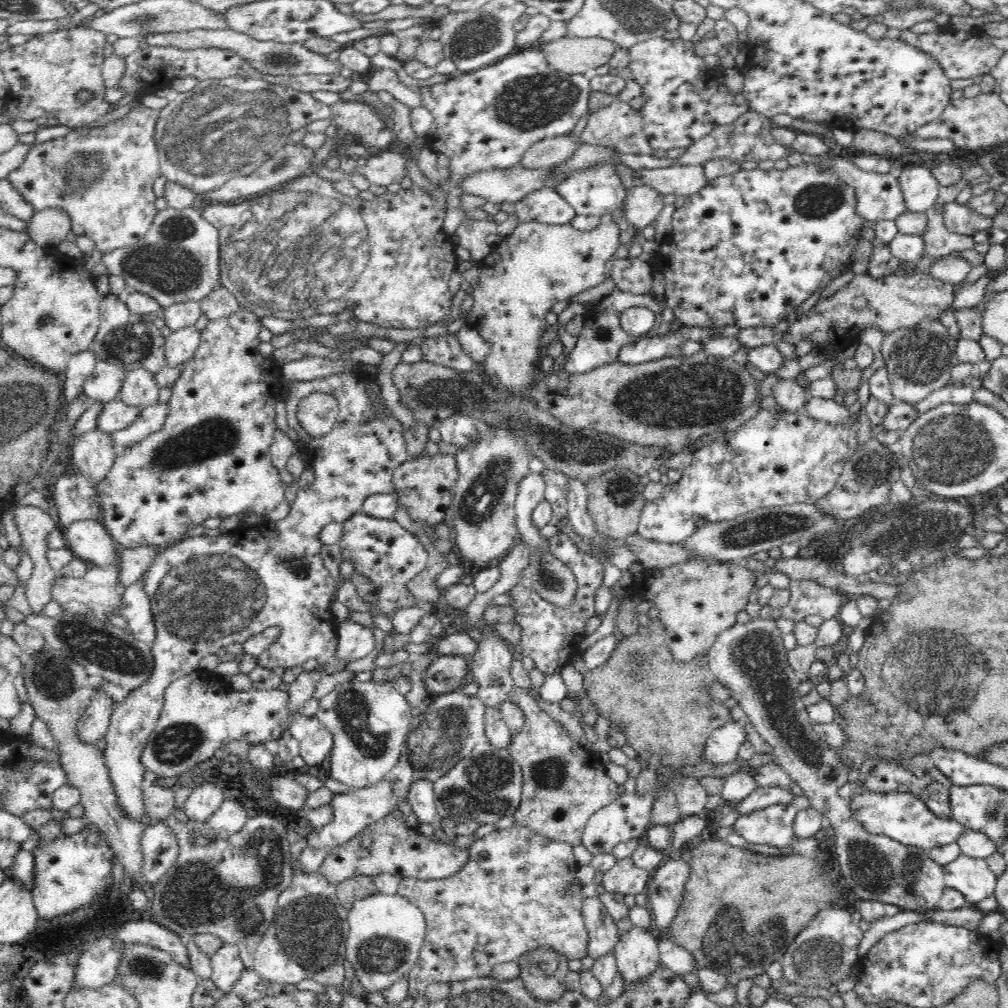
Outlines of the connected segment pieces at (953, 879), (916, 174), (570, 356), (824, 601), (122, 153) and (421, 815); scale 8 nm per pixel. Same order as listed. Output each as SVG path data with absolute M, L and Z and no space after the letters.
M962 855L960 858L956 858L952 864L948 864L948 866L944 866L943 868L946 877L946 886L961 892L972 906L995 894L998 876L990 870L986 860Z
M913 164L904 166L897 179L904 203L906 203L906 210L926 212L934 206L941 184L929 168Z
M616 288L612 293L605 293L602 301L597 302L594 312L590 316L585 316L586 320L581 333L577 336L577 343L566 356L564 371L570 375L585 374L596 370L600 366L614 364L619 360L620 351L628 343L633 343L639 337L628 334L621 327L621 317L626 310L630 308L648 308L655 313L655 323L652 330L649 330L644 336L653 337L658 335L658 328L663 322L663 308L660 306L659 298L654 294L636 295Z
M791 580L789 590L791 595L785 607L773 610L766 605L759 616L772 620L784 616L784 618L792 618L797 623L804 621L806 616L818 614L828 620L837 616L844 603L844 598L840 593L820 585L818 581Z
M140 103L117 120L96 127L85 125L72 129L64 137L36 143L28 151L25 161L10 172L9 179L24 201L34 207L34 212L46 209L66 211L75 236L88 237L103 254L137 244L152 227L159 211L153 191L156 178L162 175L156 140L159 113L160 110Z
M418 780L412 784L407 801L417 816L419 824L431 824L439 818L437 814L434 784L428 780Z

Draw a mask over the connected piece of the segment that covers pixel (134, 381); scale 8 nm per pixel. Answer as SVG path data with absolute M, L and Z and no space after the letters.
M144 368L126 373L126 380L121 389L120 400L126 405L138 407L140 411L158 400L158 386L155 374Z

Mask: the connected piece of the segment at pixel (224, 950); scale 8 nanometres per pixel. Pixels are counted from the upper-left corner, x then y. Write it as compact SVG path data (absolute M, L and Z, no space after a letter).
M225 943L211 956L211 969L210 979L226 995L230 994L246 968L240 958L239 948L234 944Z

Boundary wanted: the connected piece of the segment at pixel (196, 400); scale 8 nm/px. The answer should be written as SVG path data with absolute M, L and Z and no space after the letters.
M247 309L236 312L234 316L218 322L209 322L204 330L201 330L201 341L194 356L188 360L181 377L171 389L171 397L167 403L168 416L164 426L147 439L142 440L137 445L126 447L117 453L116 460L106 478L97 484L98 498L103 508L103 517L100 522L106 527L108 534L125 546L134 548L136 546L154 546L158 550L165 549L190 536L189 530L194 526L203 525L210 518L227 519L233 515L254 514L268 516L278 508L279 504L285 501L284 485L280 483L278 469L272 464L270 447L274 442L274 435L277 433L276 427L276 403L280 401L279 391L282 382L281 368L278 362L270 356L266 358L258 351L260 339L258 332L261 318L253 316Z

